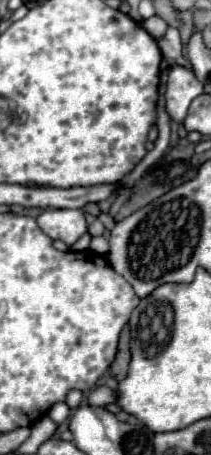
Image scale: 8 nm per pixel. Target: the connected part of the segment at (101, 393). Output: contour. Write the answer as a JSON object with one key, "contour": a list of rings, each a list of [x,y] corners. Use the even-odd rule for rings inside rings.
{"contour":[[[98,386],[94,392],[90,392],[90,396],[88,396],[88,404],[92,404],[92,406],[114,404],[114,390],[108,388],[108,386]]]}

